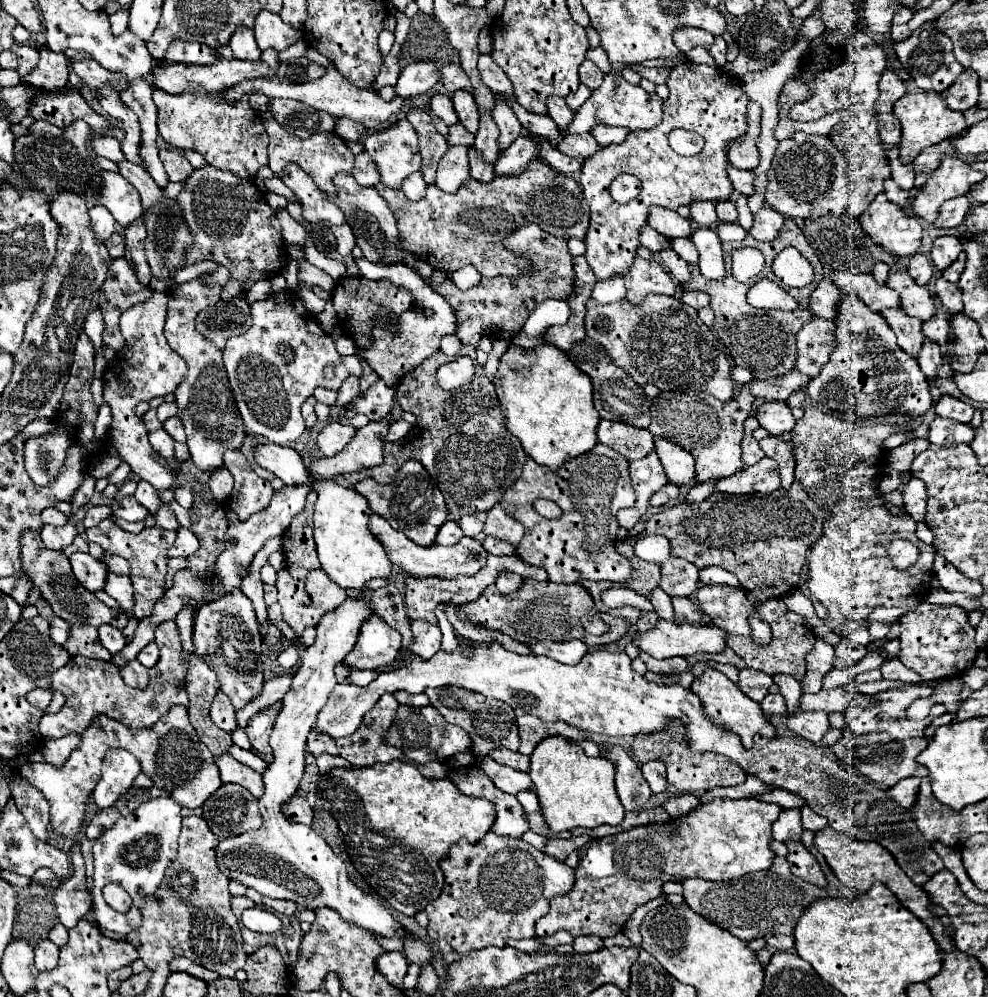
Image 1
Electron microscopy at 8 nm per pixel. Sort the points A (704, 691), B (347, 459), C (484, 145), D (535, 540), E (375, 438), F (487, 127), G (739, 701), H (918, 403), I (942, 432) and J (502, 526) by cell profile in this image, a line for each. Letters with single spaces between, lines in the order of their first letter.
A G
B E
C F
D
H
I
J

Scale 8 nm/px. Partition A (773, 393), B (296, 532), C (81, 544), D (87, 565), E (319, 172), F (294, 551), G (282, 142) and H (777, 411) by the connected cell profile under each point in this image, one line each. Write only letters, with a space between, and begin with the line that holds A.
A
B F
C
D
E G
H

